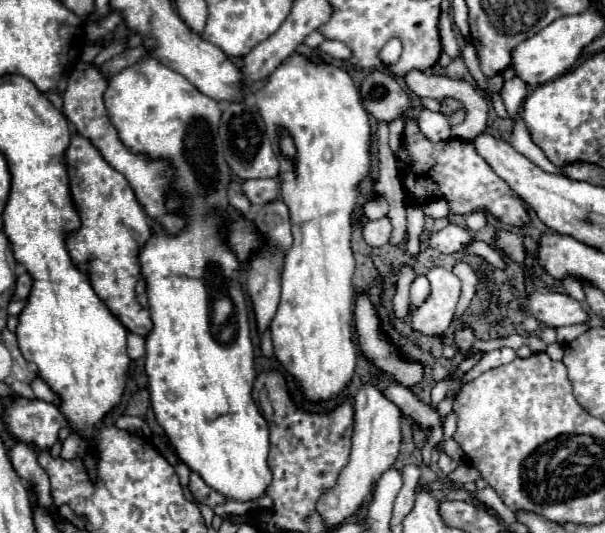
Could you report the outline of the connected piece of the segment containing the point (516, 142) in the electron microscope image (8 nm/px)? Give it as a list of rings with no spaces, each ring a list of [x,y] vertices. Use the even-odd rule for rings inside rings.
[[[514,116],[514,128],[512,128],[512,136],[510,136],[510,144],[514,146],[516,152],[520,152],[522,156],[526,156],[530,162],[534,162],[538,168],[542,168],[544,172],[552,172],[552,174],[562,174],[558,166],[554,166],[546,154],[532,142],[528,128],[524,124],[524,120],[520,116]]]

